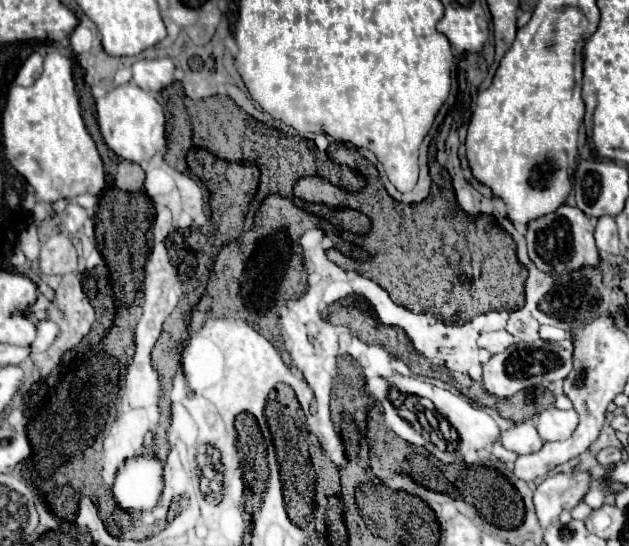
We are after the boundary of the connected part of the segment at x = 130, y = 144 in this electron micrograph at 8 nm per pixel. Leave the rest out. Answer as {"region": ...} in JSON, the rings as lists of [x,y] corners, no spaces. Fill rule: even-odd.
{"region":[[[126,82],[114,88],[112,92],[108,92],[104,98],[98,98],[96,110],[98,110],[100,132],[108,148],[112,148],[118,156],[130,162],[142,162],[142,160],[150,160],[156,152],[166,148],[164,110],[154,96],[150,96],[146,90],[138,88],[136,84]]]}

